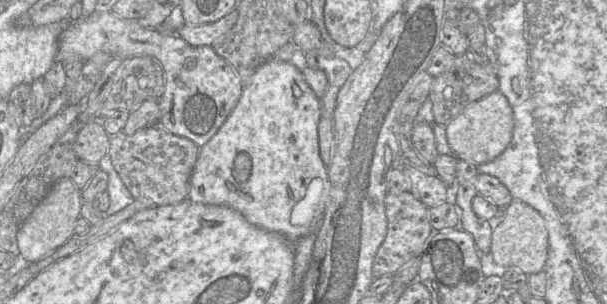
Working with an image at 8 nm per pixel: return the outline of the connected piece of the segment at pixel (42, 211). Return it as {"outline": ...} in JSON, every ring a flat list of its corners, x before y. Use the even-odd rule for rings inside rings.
{"outline":[[70,177,56,181,17,232,21,262,31,264,40,260,61,247,74,235,75,222,80,217,81,204,81,191,75,186]]}

